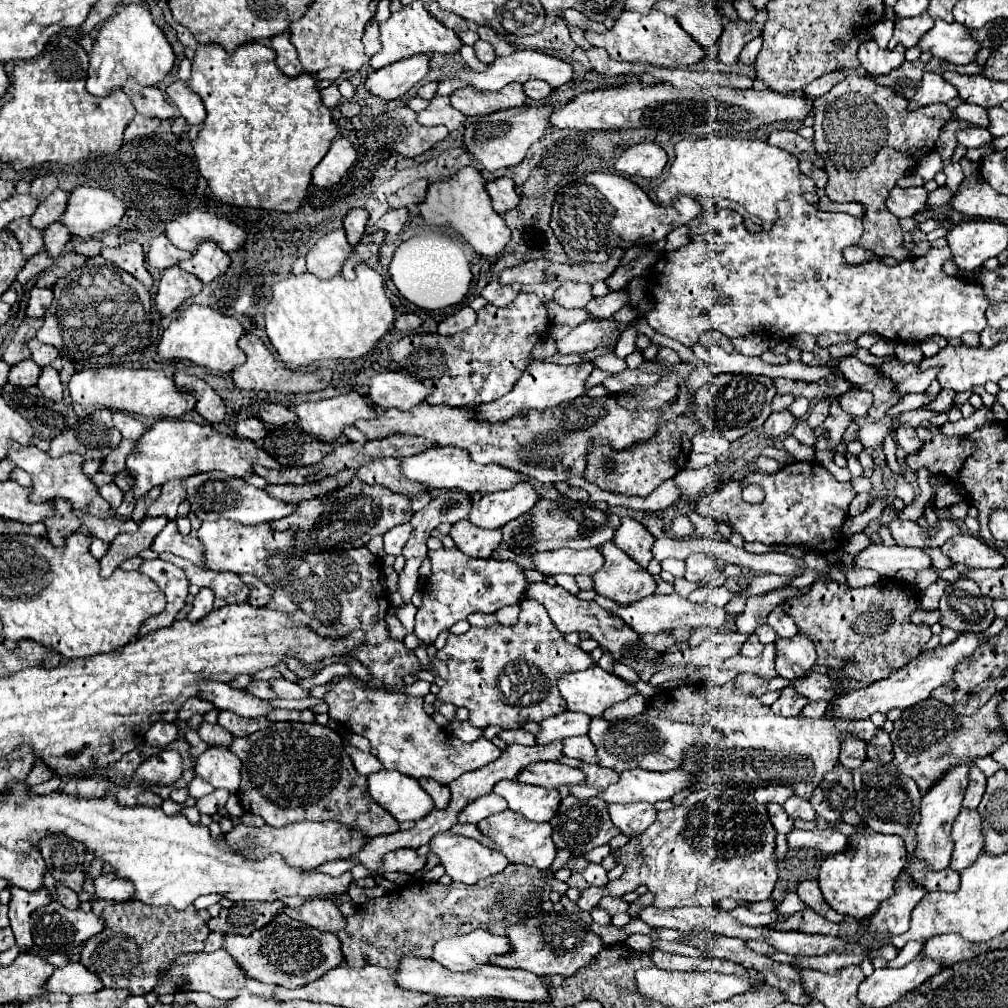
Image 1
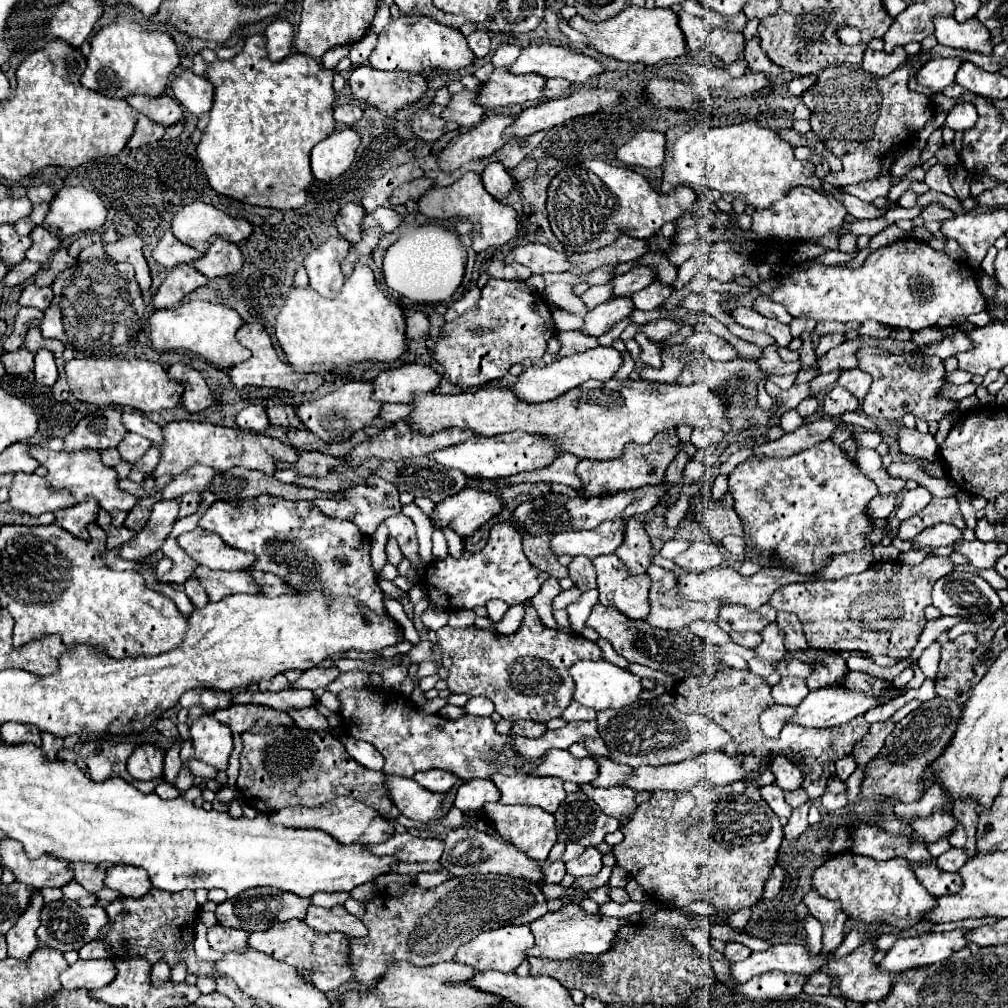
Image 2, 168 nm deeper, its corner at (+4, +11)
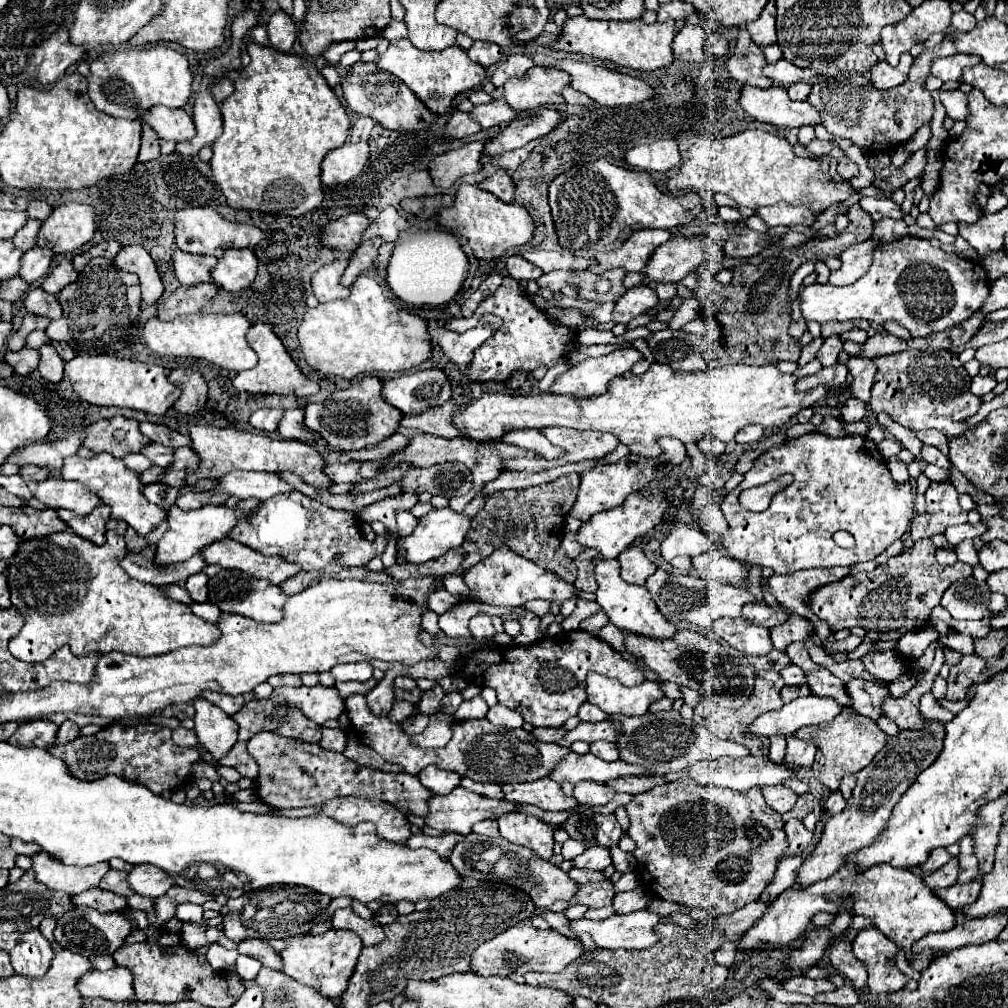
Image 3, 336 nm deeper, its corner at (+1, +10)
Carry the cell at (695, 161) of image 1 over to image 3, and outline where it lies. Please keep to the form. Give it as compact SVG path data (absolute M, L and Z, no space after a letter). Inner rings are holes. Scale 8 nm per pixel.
M743 130L721 140L699 138L689 148L689 160L683 162L679 174L675 176L675 186L679 190L691 192L723 192L739 206L753 210L761 206L773 206L777 202L789 202L807 206L819 214L827 206L858 194L847 182L833 182L827 170L829 164L821 158L795 156L791 144L783 136L763 130Z

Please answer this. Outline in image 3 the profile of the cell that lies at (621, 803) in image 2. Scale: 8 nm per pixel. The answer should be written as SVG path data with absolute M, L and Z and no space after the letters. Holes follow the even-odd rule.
M579 782L575 784L575 792L573 792L575 800L579 804L587 804L587 806L605 806L609 804L617 792L607 786L607 784L599 784L599 782Z

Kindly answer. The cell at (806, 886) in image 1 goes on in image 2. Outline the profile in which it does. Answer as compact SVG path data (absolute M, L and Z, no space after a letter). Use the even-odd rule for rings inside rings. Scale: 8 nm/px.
M810 889L810 893L804 897L804 903L808 905L810 913L822 923L824 927L824 937L822 937L822 953L830 955L840 947L840 941L844 941L844 923L846 923L846 915L840 909L838 901L828 901L822 899L814 889Z

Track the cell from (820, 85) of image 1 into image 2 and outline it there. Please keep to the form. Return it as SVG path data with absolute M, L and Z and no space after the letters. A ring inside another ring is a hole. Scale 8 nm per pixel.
M804 75L804 77L794 77L790 83L788 83L788 93L800 97L812 83L816 81L816 75Z

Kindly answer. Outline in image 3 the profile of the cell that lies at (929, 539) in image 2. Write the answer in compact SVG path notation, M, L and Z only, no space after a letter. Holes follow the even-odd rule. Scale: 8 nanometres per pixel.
M977 522L977 524L961 524L961 526L949 526L949 528L943 532L943 536L945 536L945 540L947 540L949 544L959 544L959 542L969 540L969 538L973 538L973 536L981 536L985 530L987 530L987 528L985 528L981 522Z

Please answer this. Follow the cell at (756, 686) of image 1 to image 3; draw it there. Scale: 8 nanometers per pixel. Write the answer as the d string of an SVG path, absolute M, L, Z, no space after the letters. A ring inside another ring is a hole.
M819 668L813 672L805 672L807 678L807 686L813 694L817 696L831 696L839 702L843 702L843 706L849 706L851 700L845 694L845 684L843 680L839 680L837 676L833 676L827 668Z

